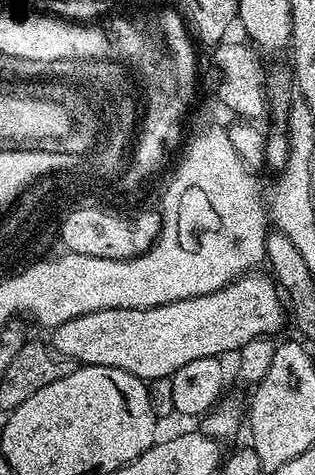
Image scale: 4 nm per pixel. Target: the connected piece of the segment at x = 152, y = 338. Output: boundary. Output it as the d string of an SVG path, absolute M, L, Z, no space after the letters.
M253 270L210 294L153 308L111 308L82 314L51 329L50 344L61 356L76 361L77 365L110 366L126 370L131 376L147 382L163 376L171 377L182 366L186 366L186 362L194 362L194 358L220 358L225 355L223 352L236 354L246 346L246 342L275 337L275 332L284 324L284 316L286 320L286 304L275 279L268 274L263 276L260 270Z

